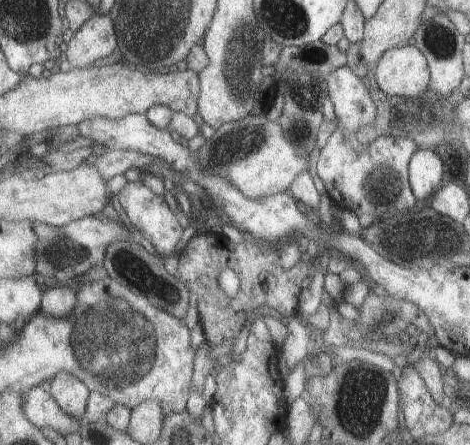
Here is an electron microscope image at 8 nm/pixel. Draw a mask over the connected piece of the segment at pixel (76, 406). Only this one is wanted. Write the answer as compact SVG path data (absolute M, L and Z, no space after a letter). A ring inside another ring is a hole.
M62 373L62 375L58 375L56 381L52 381L50 393L56 397L56 401L62 405L62 409L66 409L66 413L70 413L74 419L84 423L88 405L92 399L90 385L86 385L84 381L80 381L78 377L74 377L70 373Z

